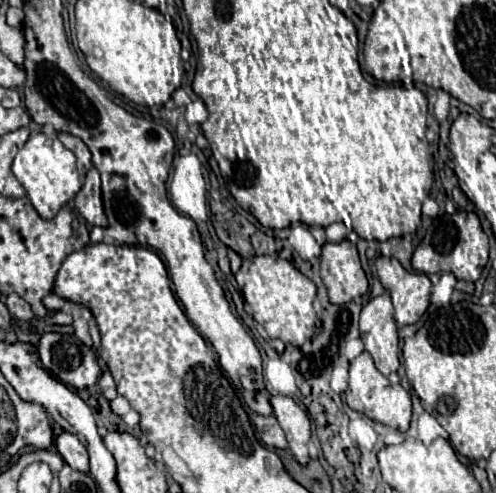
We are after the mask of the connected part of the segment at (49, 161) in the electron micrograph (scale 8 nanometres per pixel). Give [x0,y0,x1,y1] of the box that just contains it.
[12,133,82,219]

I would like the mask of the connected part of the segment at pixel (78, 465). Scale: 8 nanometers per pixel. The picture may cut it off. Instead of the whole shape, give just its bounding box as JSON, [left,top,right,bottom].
[56,431,90,473]

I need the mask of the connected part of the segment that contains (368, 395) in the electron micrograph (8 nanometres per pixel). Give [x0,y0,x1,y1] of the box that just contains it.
[344,351,412,431]

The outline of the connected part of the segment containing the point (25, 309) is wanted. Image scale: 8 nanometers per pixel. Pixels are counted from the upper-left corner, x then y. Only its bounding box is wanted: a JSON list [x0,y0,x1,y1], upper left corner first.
[6,293,34,321]

